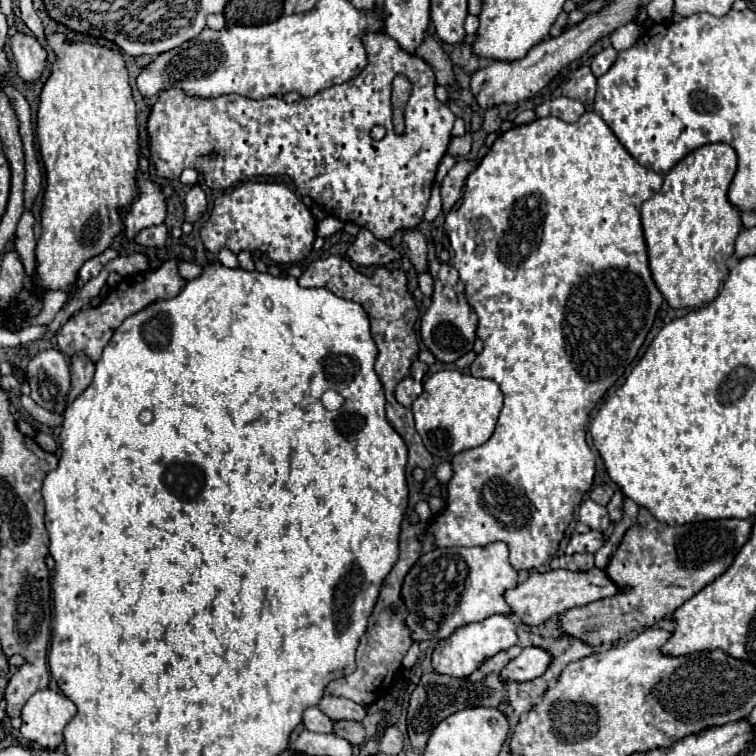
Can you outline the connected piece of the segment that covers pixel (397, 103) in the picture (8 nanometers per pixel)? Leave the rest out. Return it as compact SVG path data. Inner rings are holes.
M396 76L392 83L393 126L397 134L403 134L405 122L403 122L403 106L407 103L411 94L411 82L405 76Z

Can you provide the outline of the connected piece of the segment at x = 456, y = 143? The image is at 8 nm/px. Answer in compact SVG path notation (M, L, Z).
M465 134L461 138L451 138L447 154L449 156L461 156L461 154L467 154L469 150L471 150L471 134Z

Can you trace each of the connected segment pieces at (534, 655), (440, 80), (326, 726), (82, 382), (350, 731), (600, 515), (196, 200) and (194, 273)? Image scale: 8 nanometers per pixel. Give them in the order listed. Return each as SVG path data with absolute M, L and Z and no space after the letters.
M527 646L523 648L523 652L513 658L501 672L503 680L511 682L511 680L517 680L517 682L527 682L527 680L533 680L537 676L543 676L547 666L551 664L553 656L545 650L545 648L537 648L537 646Z
M431 32L425 34L425 40L423 40L423 44L417 48L415 54L417 54L419 58L423 58L423 60L435 70L437 84L447 86L447 84L453 84L453 82L455 82L453 64L451 64L451 60L449 60L449 56L441 50L439 42L431 36Z
M311 706L311 708L307 708L305 714L303 714L303 724L305 724L305 728L311 730L311 732L331 734L335 722L333 722L325 712L321 712L317 706Z
M77 354L71 358L71 392L67 398L67 404L71 404L93 380L95 364L89 362L85 354Z
M339 720L335 724L335 734L339 738L349 740L353 746L359 746L365 742L365 728L361 722L353 722L353 720Z
M585 500L585 502L581 504L579 520L581 520L583 524L587 524L589 528L599 530L599 532L603 532L605 528L609 528L607 510L605 510L603 506L599 506L597 502L593 502L593 500Z
M199 184L191 186L191 190L187 192L187 198L185 198L185 220L193 224L205 214L206 210L207 198L205 198L205 192L201 190Z
M181 262L181 266L179 266L179 272L181 272L181 276L183 276L183 278L187 278L187 280L193 280L193 278L201 276L203 268L201 268L199 264L189 264L189 262Z

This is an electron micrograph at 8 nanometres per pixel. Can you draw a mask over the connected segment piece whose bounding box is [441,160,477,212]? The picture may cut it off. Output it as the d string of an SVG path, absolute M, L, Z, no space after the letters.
M469 160L469 162L457 162L449 174L445 176L443 184L441 184L441 202L443 202L443 212L449 212L455 202L461 198L461 192L463 192L463 184L465 184L465 178L469 176L469 172L473 172L477 168L477 162L475 160Z

